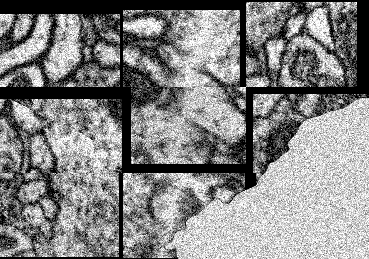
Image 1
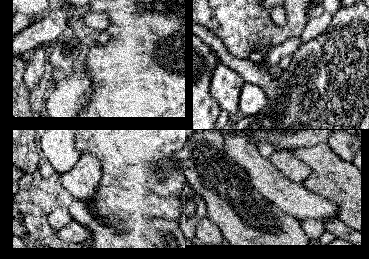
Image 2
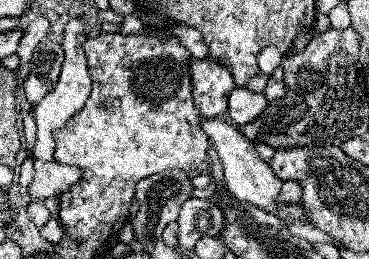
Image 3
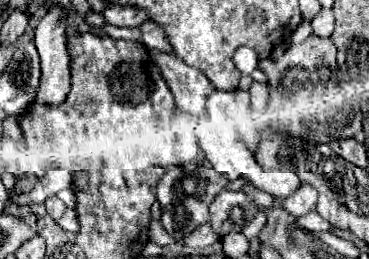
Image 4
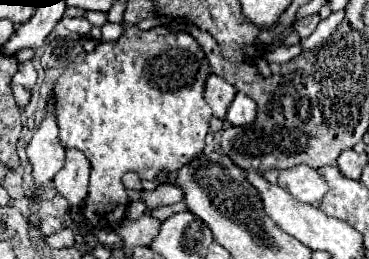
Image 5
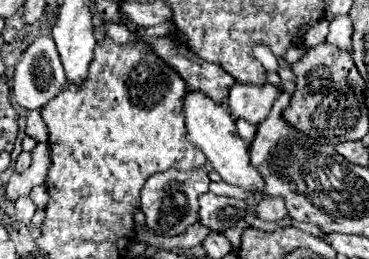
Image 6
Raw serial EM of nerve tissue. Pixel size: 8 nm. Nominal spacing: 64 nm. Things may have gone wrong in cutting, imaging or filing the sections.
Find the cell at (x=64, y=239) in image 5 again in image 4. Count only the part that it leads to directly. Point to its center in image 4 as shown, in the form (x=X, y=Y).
(x=69, y=223)

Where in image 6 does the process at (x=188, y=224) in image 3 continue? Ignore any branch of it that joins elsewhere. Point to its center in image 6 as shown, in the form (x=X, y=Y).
(x=216, y=212)

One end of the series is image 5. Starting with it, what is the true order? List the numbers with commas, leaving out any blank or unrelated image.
5, 2, 3, 4, 6, 1

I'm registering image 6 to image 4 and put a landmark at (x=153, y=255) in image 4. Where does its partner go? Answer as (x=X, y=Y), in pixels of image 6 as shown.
(x=132, y=257)

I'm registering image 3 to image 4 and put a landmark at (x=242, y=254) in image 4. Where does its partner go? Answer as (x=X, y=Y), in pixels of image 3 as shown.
(x=215, y=257)

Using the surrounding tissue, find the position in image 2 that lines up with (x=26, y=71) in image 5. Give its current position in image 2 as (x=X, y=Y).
(x=37, y=66)

